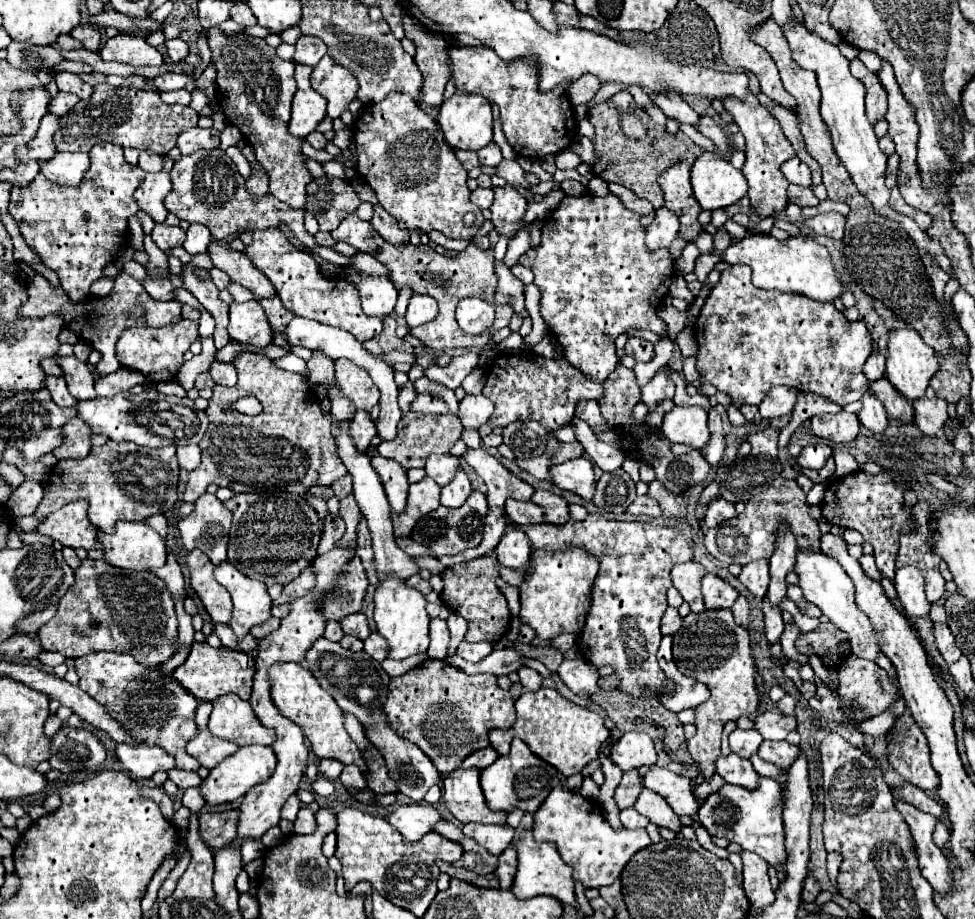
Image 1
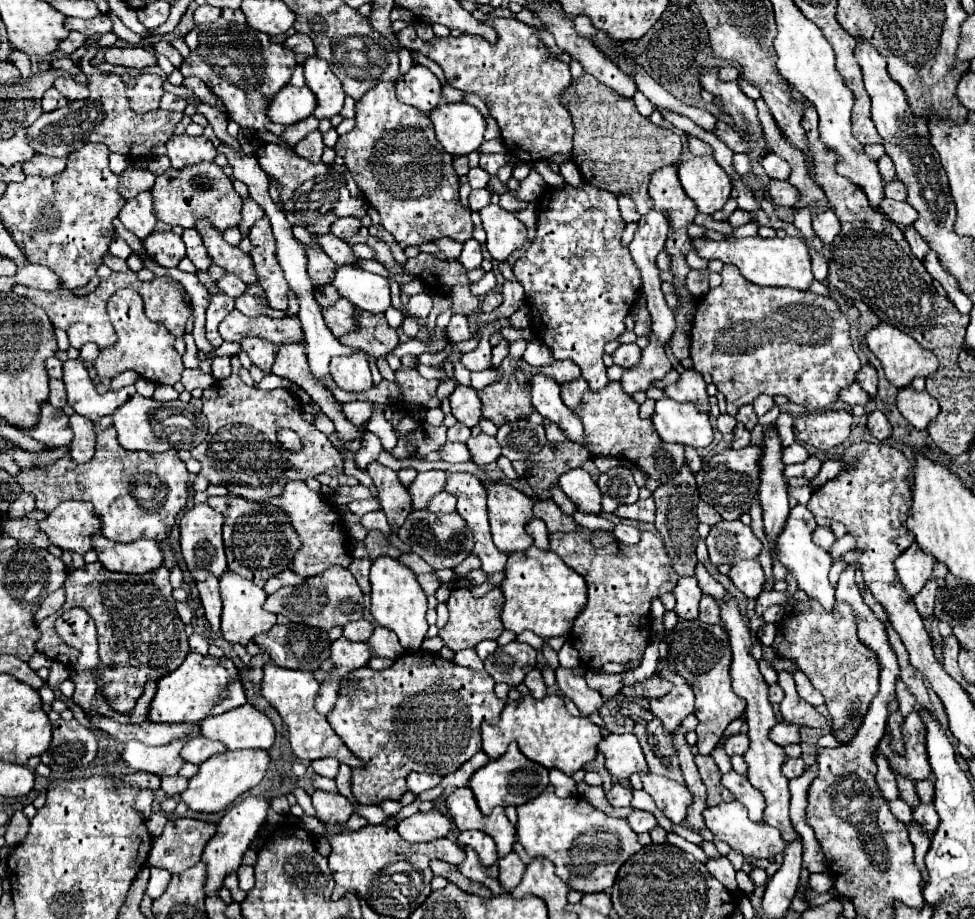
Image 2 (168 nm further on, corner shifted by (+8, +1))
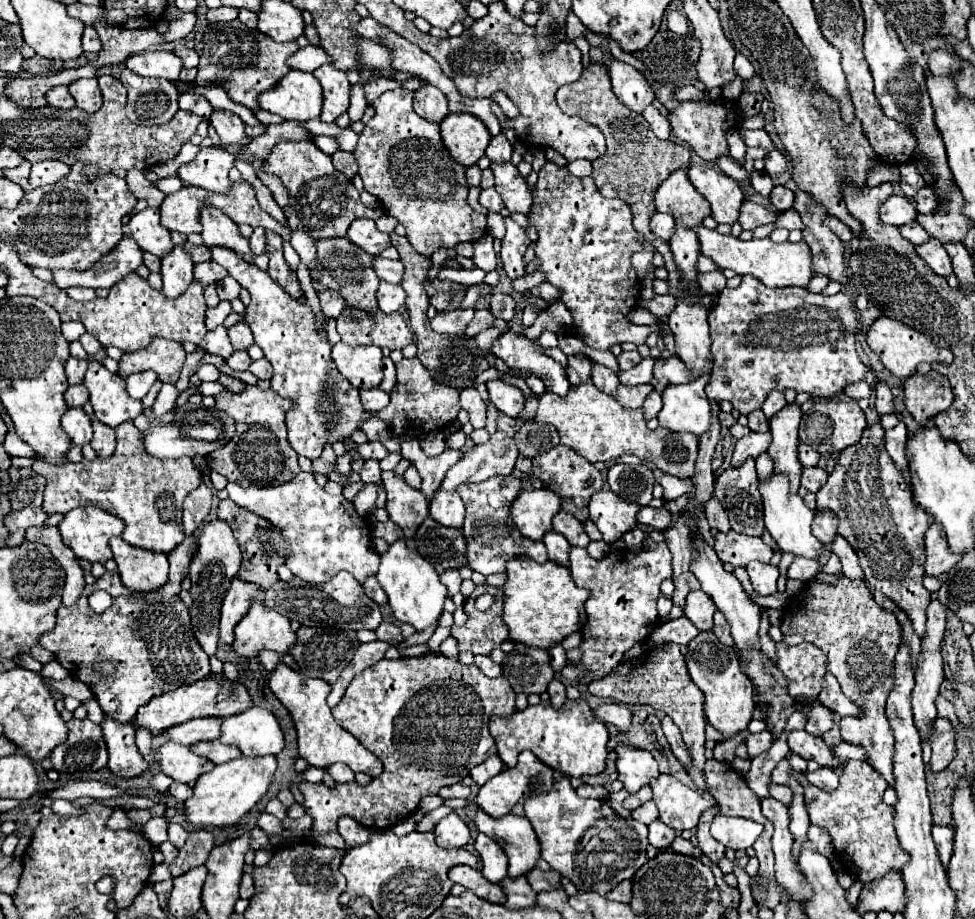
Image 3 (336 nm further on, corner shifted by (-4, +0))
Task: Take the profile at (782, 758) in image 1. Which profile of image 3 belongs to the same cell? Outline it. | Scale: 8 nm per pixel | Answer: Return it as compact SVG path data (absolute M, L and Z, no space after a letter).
M818 769L814 773L806 773L806 779L808 779L808 783L816 785L822 791L832 791L832 789L838 789L838 785L840 785L838 773L834 769Z

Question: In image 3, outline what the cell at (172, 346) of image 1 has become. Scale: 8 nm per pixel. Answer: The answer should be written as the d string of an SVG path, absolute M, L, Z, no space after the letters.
M156 337L146 349L134 351L134 353L124 353L124 357L118 361L118 375L126 377L132 373L142 373L142 371L156 371L158 379L162 383L176 383L180 377L180 369L184 365L186 351L180 343Z

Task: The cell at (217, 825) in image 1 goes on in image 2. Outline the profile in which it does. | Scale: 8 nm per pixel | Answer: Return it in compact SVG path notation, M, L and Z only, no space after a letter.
M192 818L168 820L164 832L154 840L148 856L148 866L164 868L180 874L200 862L208 840L214 836L216 824L206 824Z

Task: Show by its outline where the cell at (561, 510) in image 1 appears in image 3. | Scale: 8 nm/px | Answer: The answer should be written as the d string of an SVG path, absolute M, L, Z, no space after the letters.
M560 511L554 517L552 523L554 523L554 531L564 535L570 545L574 545L574 547L588 547L590 539L588 539L588 535L584 531L584 525L576 517L572 517L572 513Z

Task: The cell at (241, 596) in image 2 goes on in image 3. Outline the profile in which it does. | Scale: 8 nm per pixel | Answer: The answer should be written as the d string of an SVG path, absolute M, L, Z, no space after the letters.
M252 601L246 617L236 625L234 651L240 657L258 657L260 651L272 649L286 655L296 643L296 633L290 629L288 617L266 609L260 601Z

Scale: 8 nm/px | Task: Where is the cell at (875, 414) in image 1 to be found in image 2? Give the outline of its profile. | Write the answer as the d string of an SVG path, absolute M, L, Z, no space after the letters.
M880 410L868 412L868 430L870 430L872 436L878 438L880 442L890 436L890 424L888 424L886 416L884 416Z

